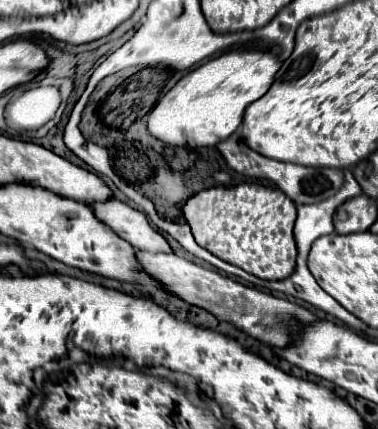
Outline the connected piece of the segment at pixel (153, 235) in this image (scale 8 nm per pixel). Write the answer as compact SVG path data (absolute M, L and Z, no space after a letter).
M109 199L107 203L93 203L91 209L95 211L99 221L111 227L135 249L149 253L171 253L167 239L149 225L147 217L141 211L129 207L127 203Z

